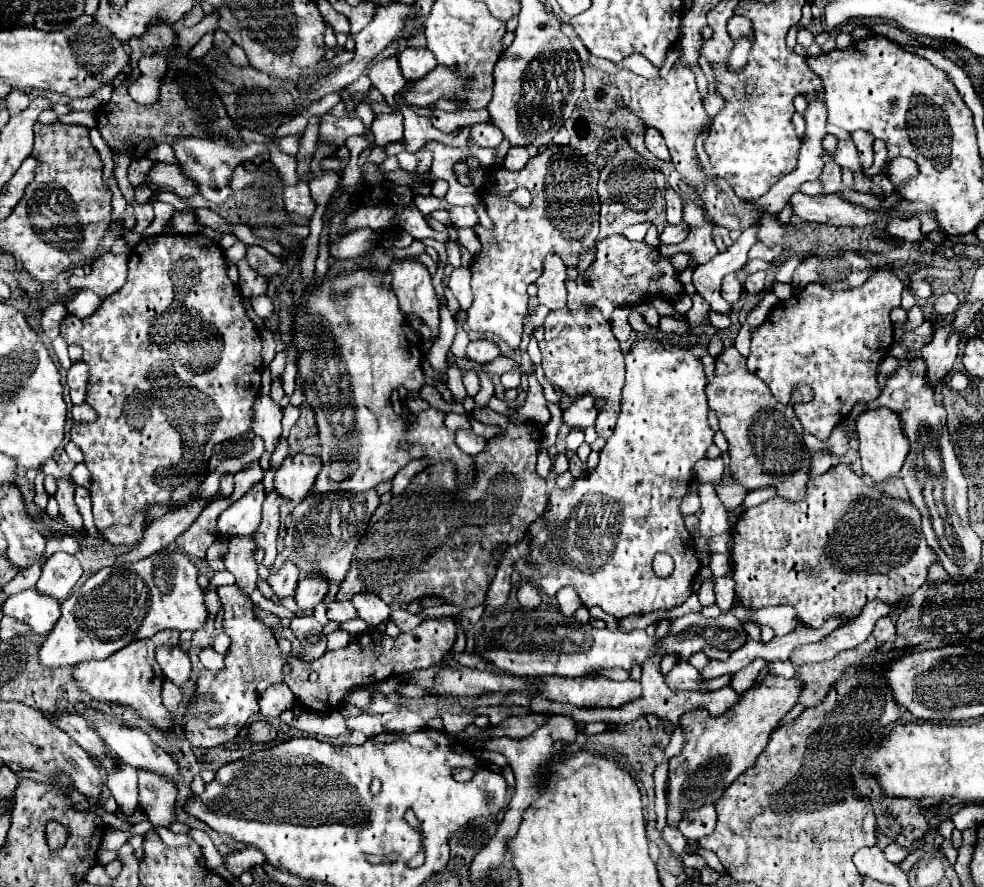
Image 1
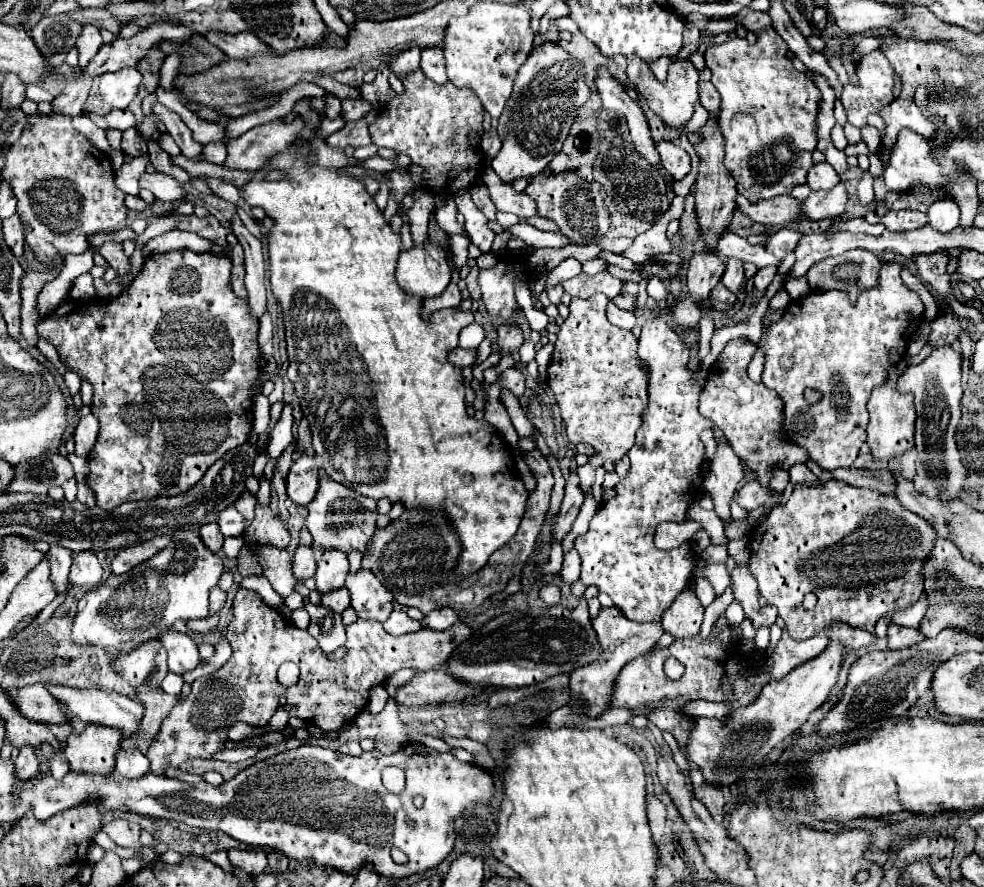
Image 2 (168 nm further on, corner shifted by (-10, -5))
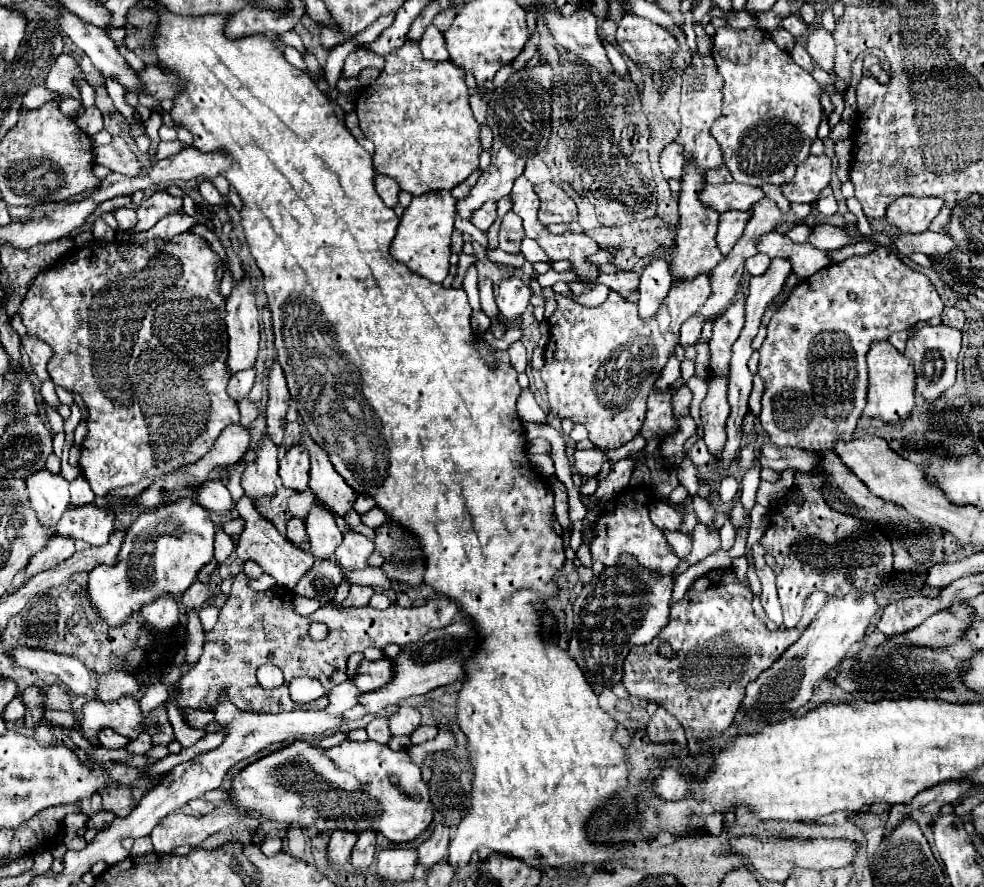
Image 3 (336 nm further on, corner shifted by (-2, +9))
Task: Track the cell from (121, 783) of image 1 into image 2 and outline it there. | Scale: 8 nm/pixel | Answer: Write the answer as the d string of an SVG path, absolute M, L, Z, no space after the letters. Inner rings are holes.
M135 748L119 750L115 754L115 770L127 778L139 778L149 772L147 756Z

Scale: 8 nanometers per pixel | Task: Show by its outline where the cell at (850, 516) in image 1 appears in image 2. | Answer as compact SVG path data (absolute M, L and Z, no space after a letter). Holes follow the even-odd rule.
M827 480L817 486L803 482L795 486L785 504L771 510L765 522L751 528L749 566L759 582L761 596L765 596L771 606L779 608L779 616L791 638L811 638L833 620L849 622L873 634L879 618L911 606L923 596L923 576L919 570L933 548L935 536L929 522L899 506L897 498L891 494L855 488L837 480ZM807 592L817 596L813 610L803 608L803 596Z

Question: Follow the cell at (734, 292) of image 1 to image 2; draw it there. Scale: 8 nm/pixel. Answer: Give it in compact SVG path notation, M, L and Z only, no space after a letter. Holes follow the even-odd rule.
M729 258L721 282L723 282L731 292L737 294L741 282L743 282L743 262L739 262L737 258Z

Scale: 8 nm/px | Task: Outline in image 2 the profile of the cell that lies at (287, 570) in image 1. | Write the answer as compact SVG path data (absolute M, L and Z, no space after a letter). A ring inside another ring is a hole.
M297 546L293 554L293 574L299 580L305 580L315 576L315 568L317 568L317 562L315 562L311 546Z

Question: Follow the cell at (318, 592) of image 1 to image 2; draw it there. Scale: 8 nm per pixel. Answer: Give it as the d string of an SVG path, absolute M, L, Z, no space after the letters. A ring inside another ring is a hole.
M341 550L321 552L317 562L317 574L315 574L317 588L321 592L331 592L335 588L341 588L347 574L349 574L347 554L343 554Z

